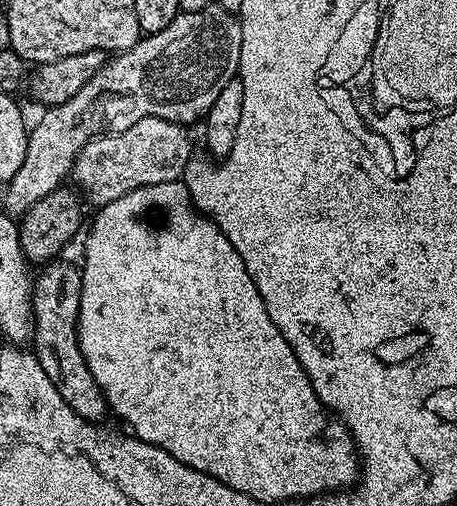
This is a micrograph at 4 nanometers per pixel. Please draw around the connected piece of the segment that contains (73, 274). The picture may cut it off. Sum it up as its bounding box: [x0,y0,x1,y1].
[30,258,108,422]

